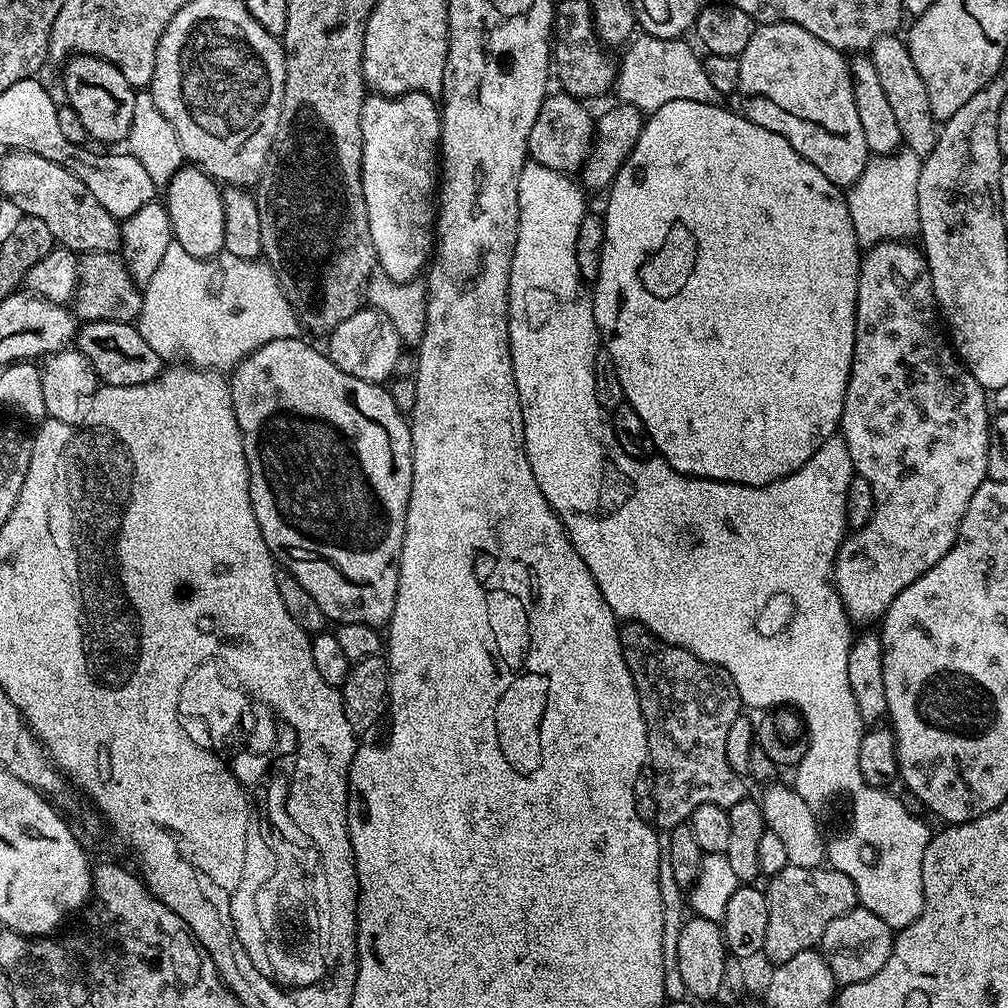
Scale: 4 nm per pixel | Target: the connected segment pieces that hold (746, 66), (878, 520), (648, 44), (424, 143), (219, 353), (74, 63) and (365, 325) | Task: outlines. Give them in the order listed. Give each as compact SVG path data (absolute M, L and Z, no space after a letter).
M762 24L753 27L750 42L738 59L736 92L743 115L766 130L774 130L774 134L782 134L830 182L842 190L851 188L868 165L870 153L858 122L852 70L845 53L826 46L822 38L814 38L802 26Z
M883 240L881 244L871 245L863 253L860 262L858 298L856 299L854 358L852 359L852 369L844 395L842 418L839 426L839 431L846 442L846 448L850 450L855 475L866 478L866 482L870 482L870 490L874 490L874 506L876 507L870 522L866 522L866 526L857 528L851 534L845 535L836 555L834 583L838 594L842 598L844 608L848 611L849 621L879 621L890 606L890 602L894 602L894 598L898 598L898 594L902 594L902 590L906 590L906 586L910 586L910 582L918 582L918 578L922 578L922 574L926 574L926 570L930 570L938 562L942 562L942 558L948 553L950 546L954 546L960 523L966 514L966 506L970 506L970 498L974 498L974 490L978 490L978 486L982 486L985 480L988 479L988 471L986 470L988 434L990 431L990 411L988 412L988 408L990 409L990 400L986 395L986 390L960 363L949 337L942 331L942 324L938 319L936 295L932 289L932 279L928 269L928 260L925 258L923 251L915 243L903 240Z
M637 35L623 49L624 57L619 57L614 92L623 103L634 106L640 112L657 112L666 102L685 100L703 104L720 104L722 93L714 90L710 78L706 75L703 59L687 44L687 39L654 38Z
M424 92L404 96L372 94L362 110L362 190L370 222L370 238L383 275L397 282L412 282L425 271L434 252L434 225L438 211L438 153L440 150L441 109L433 97Z
M175 242L166 246L154 278L143 285L138 327L161 361L176 362L179 356L185 356L191 367L201 370L231 370L266 342L297 338L302 332L299 315L286 298L280 279L263 259L247 260L225 251L208 259L192 257Z
M76 54L71 57L63 65L64 68L64 96L67 107L74 110L74 114L78 114L78 118L82 121L82 126L86 126L88 131L88 140L94 142L97 140L97 145L116 144L127 141L128 131L131 126L131 118L134 113L134 102L137 89L126 82L126 78L122 74L122 70L118 70L118 66L114 66L110 62L106 62L97 56L85 56Z
M361 306L357 312L350 314L350 318L346 318L346 322L338 322L335 330L327 333L326 340L326 354L338 370L354 374L354 378L362 378L371 384L387 381L395 373L402 351L400 335L390 318L371 306Z

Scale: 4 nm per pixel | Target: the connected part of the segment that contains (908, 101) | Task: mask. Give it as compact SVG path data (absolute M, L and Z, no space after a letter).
M899 35L883 36L872 43L870 55L874 62L874 70L878 70L878 78L882 90L889 100L898 121L898 130L902 130L903 147L907 151L925 157L931 154L936 145L938 121L930 110L930 94L926 94L926 82L922 82L922 74L914 67L914 58L910 58L910 50Z

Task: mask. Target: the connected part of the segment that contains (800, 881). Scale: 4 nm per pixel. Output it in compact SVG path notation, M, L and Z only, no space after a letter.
M789 863L782 870L778 870L778 874L771 876L767 883L770 923L766 926L762 956L772 966L790 962L794 954L815 949L822 934L826 934L826 926L830 926L834 918L844 916L858 904L854 882L850 882L846 874L831 866L807 868Z

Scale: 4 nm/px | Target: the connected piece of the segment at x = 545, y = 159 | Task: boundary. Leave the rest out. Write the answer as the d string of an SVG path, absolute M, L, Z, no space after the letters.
M563 90L553 91L544 97L542 110L538 110L538 118L534 118L534 127L530 129L528 139L531 163L550 166L550 170L559 172L579 173L592 149L592 138L596 135L593 113L588 113L580 104L583 103L577 97L569 96Z

